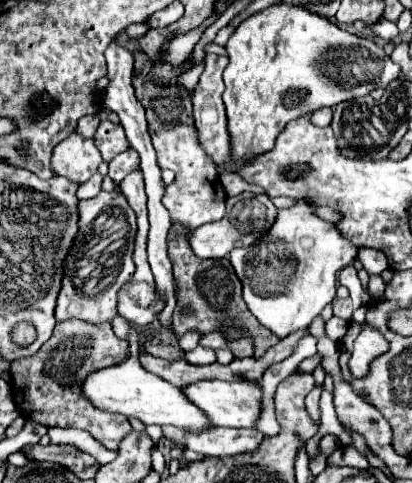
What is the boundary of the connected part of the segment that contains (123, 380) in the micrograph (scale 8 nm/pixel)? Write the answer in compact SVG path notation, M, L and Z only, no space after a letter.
M131 329L129 335L129 345L133 349L131 357L119 365L111 365L99 371L93 371L85 377L83 385L81 385L81 395L99 411L105 413L119 413L125 417L137 417L141 419L145 425L179 425L185 429L205 429L211 427L211 423L207 423L205 415L193 407L193 403L187 403L187 399L181 395L179 387L173 387L171 383L167 383L165 379L145 371L141 367L141 363L137 363L137 349L139 349L139 333L137 329Z

